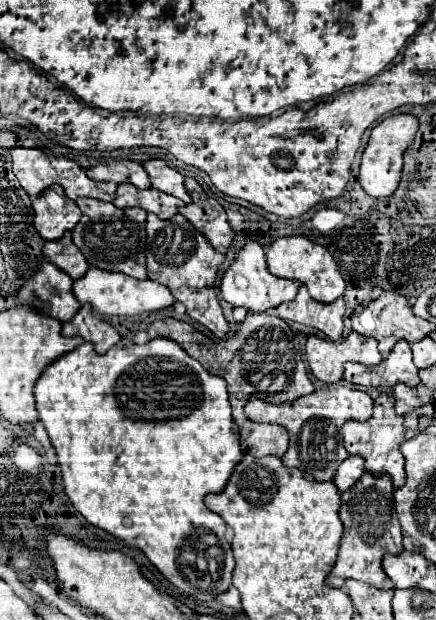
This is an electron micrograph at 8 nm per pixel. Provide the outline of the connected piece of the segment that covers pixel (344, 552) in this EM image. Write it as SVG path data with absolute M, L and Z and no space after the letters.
M365 472L361 480L357 480L347 492L341 494L341 522L345 526L345 534L341 538L337 562L333 570L327 576L327 584L341 588L347 578L367 582L375 588L393 588L391 580L381 568L381 560L385 554L399 554L403 552L401 544L401 528L399 520L395 516L393 506L393 484L387 480L387 476L375 476L371 472Z

